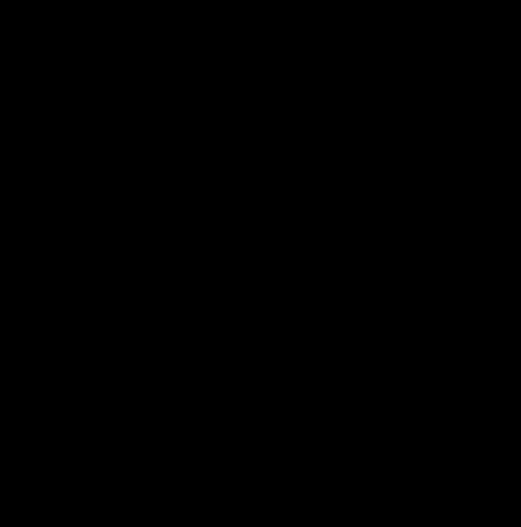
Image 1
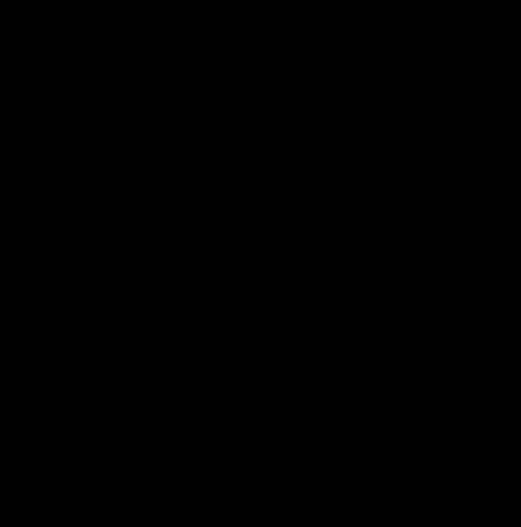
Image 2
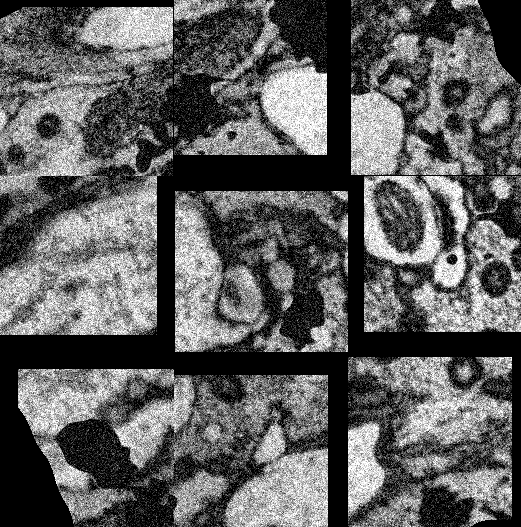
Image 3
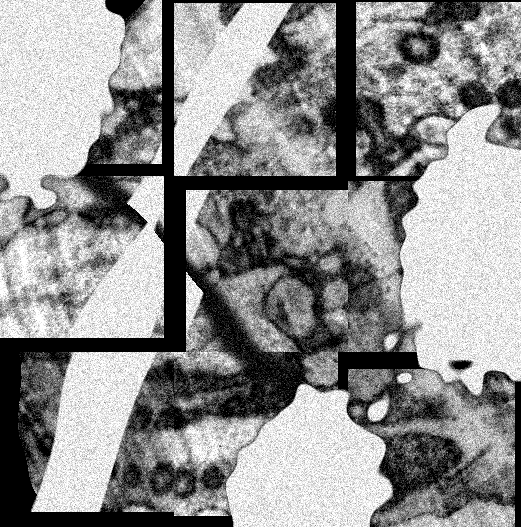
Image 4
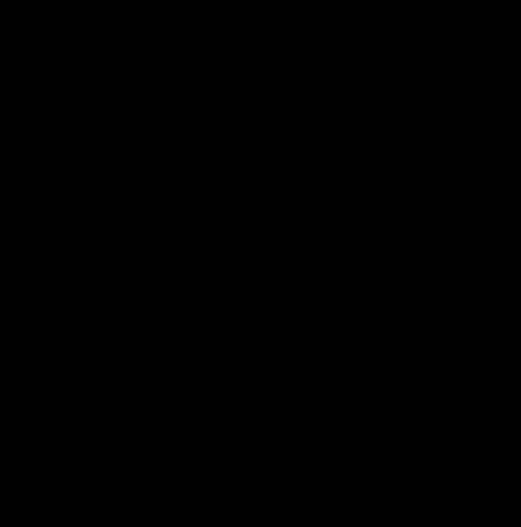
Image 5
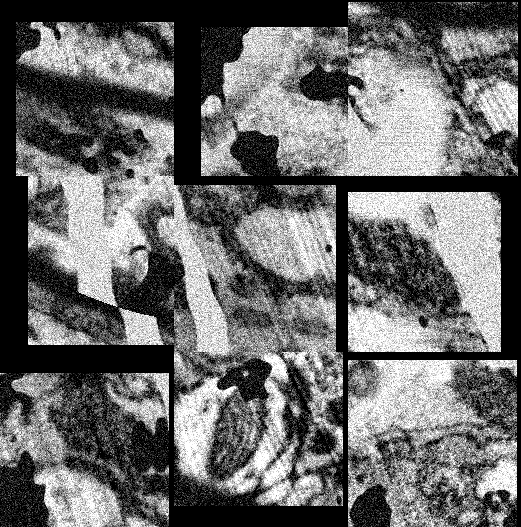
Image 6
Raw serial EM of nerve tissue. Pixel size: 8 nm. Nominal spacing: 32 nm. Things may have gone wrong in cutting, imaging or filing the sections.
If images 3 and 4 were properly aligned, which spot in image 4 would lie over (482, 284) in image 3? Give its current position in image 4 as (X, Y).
(460, 100)

